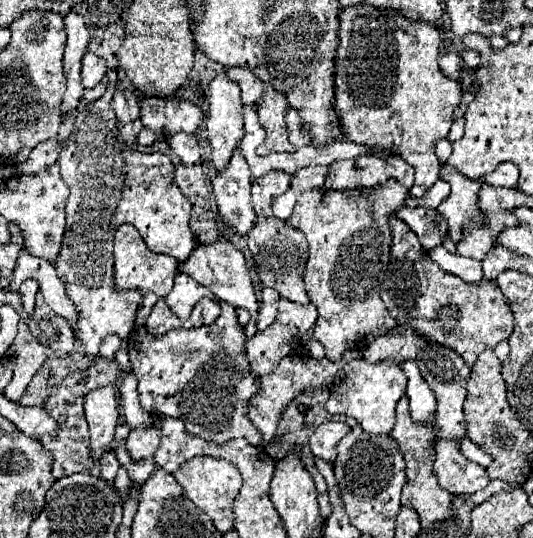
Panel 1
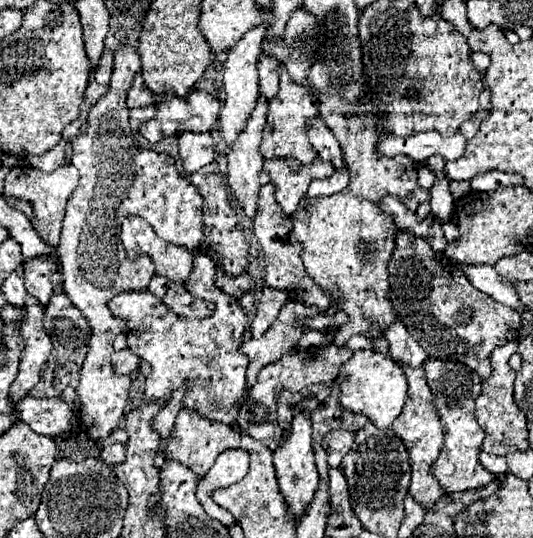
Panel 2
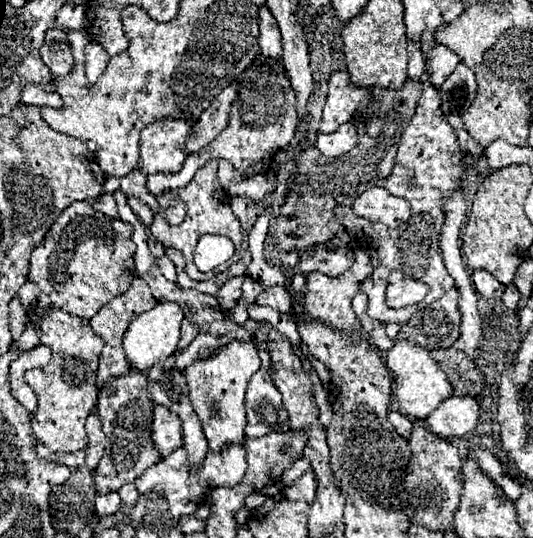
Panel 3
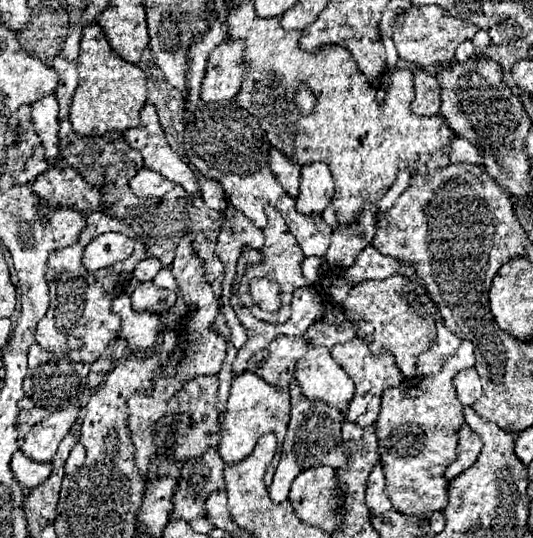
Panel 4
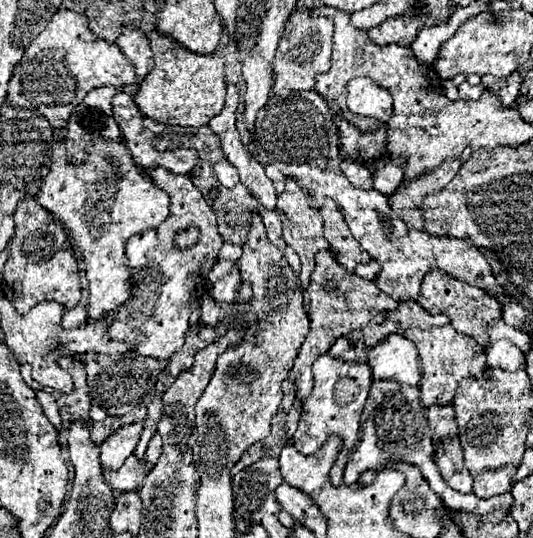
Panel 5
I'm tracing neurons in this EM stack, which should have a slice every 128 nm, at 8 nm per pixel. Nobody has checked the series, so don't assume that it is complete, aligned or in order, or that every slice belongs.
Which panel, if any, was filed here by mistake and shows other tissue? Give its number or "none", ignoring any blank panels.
none

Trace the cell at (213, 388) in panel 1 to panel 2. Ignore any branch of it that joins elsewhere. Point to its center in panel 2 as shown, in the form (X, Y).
(206, 356)

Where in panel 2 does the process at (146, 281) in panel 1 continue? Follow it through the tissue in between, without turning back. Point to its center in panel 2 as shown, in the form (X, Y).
(173, 264)

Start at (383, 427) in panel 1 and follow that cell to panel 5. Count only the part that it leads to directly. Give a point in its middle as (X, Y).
(398, 358)

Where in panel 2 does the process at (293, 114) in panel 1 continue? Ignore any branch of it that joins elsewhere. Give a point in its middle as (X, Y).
(322, 141)

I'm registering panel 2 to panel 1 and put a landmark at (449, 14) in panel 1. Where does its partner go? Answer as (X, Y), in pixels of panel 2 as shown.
(466, 19)

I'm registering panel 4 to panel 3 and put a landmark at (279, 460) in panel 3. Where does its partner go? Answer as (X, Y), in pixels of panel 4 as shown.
(194, 509)

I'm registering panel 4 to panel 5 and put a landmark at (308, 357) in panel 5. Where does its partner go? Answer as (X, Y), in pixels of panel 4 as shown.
(230, 360)

